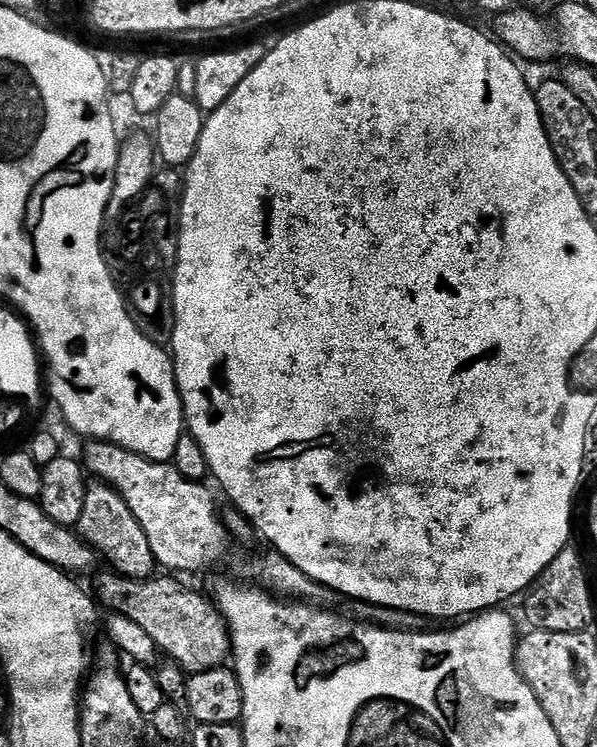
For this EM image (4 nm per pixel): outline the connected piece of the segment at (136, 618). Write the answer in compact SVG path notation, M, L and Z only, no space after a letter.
M115 570L107 571L97 571L91 577L92 584L96 587L95 599L99 603L101 600L109 608L109 613L125 616L142 626L142 630L146 630L146 634L154 638L157 649L167 659L175 660L184 673L214 670L229 663L232 636L228 632L228 623L205 593L203 596L202 593L187 588L180 581L183 579L172 574L160 574L164 576L157 575L147 580L133 580L131 576L122 576Z

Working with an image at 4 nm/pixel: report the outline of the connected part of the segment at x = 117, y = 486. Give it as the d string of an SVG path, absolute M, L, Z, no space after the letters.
M89 439L88 444L84 448L84 456L82 455L82 463L89 473L92 472L97 481L103 482L115 489L119 493L120 497L126 502L126 506L130 506L130 512L134 514L134 518L138 518L138 526L142 526L142 530L146 530L146 542L150 542L150 550L154 550L154 558L156 559L157 565L161 569L167 570L172 574L184 574L180 572L204 572L207 568L216 568L224 559L228 556L228 540L230 541L230 533L228 531L228 525L226 523L225 517L220 516L220 508L216 505L216 496L207 488L207 483L201 482L199 480L187 480L179 473L175 465L172 462L165 462L162 460L147 460L145 456L139 456L134 454L130 450L125 448L119 448L116 444L111 444L108 440L94 440Z

